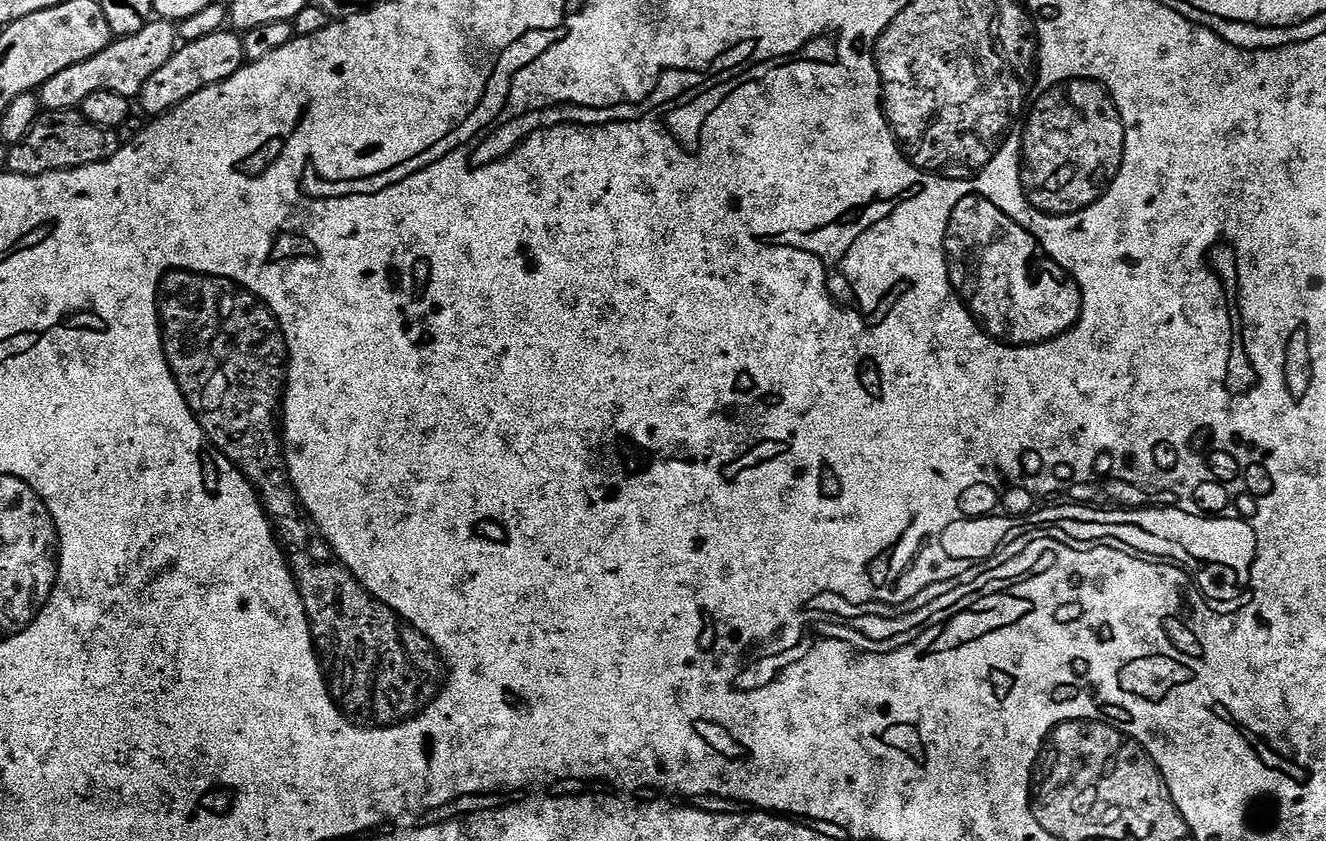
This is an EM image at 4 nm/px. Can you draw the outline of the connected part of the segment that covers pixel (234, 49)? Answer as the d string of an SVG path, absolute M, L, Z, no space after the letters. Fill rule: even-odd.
M221 30L204 38L198 38L197 41L181 43L176 53L166 62L166 66L162 66L162 70L146 78L138 97L141 108L139 111L148 118L162 116L171 108L186 102L186 98L198 94L198 90L229 80L239 68L244 67L245 63L244 41L232 30Z

